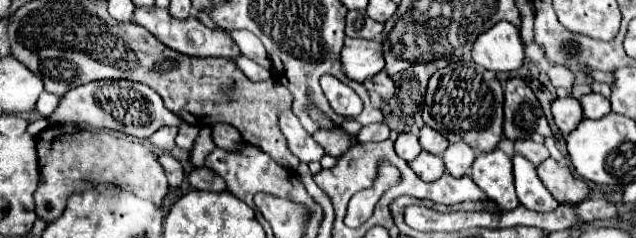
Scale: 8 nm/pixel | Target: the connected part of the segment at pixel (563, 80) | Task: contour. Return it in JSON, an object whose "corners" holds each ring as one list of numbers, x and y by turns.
{"corners":[[551,62,547,66,547,76,551,78,553,86,563,86,569,94,571,94,571,86,573,86,573,72,557,62]]}

